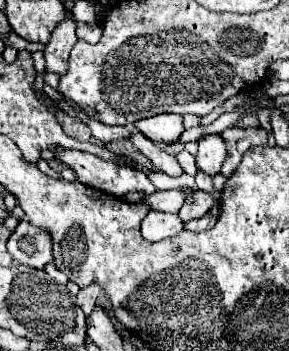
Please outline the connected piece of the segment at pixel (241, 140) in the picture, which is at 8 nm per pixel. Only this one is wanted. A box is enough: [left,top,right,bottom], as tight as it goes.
[221,128,267,178]

